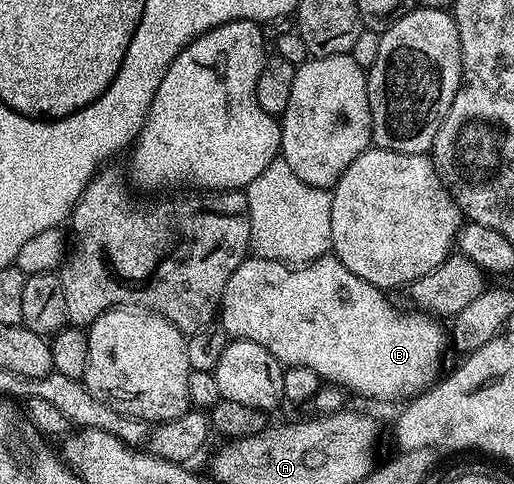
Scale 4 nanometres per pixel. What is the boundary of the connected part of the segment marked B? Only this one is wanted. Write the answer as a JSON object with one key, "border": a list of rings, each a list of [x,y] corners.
{"border":[[[249,255],[245,257],[244,262],[238,267],[238,271],[234,271],[234,275],[230,275],[230,279],[226,283],[226,291],[222,291],[218,321],[228,332],[229,338],[237,341],[258,343],[258,347],[266,347],[266,351],[270,351],[270,355],[278,358],[280,364],[285,367],[290,365],[310,367],[310,371],[314,371],[319,375],[321,382],[327,383],[332,387],[339,387],[344,391],[349,389],[350,392],[357,393],[360,397],[373,397],[376,401],[401,400],[400,402],[403,402],[405,399],[411,399],[416,394],[424,392],[425,389],[431,389],[437,381],[441,380],[440,360],[444,357],[444,344],[449,344],[450,337],[446,332],[445,326],[443,329],[439,325],[441,322],[432,313],[421,311],[416,307],[399,309],[388,297],[391,296],[385,290],[380,289],[376,285],[366,283],[366,279],[358,279],[358,275],[354,275],[354,271],[347,269],[335,255],[325,255],[319,257],[317,261],[310,261],[307,265],[299,267],[293,267],[282,261],[271,261],[265,257]]]}

